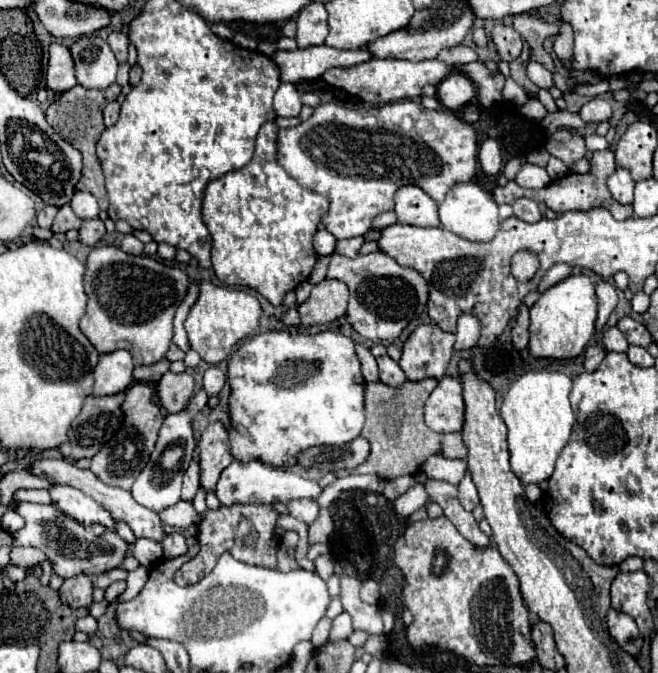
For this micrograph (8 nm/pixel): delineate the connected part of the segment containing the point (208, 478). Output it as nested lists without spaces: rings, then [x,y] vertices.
[[[222,422],[210,424],[200,442],[200,484],[204,490],[214,490],[214,482],[218,482],[218,474],[234,460],[230,454],[230,438],[228,430],[222,426]]]

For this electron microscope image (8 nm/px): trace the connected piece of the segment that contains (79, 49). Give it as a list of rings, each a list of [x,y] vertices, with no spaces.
[[[82,36],[70,44],[76,68],[76,80],[84,88],[108,88],[116,80],[118,62],[106,40],[100,36]]]

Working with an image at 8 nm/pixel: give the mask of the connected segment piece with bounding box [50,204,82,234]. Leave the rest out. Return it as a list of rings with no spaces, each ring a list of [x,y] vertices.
[[[66,204],[66,206],[62,206],[62,208],[58,210],[58,214],[56,214],[50,230],[52,230],[54,234],[58,234],[58,232],[66,232],[66,230],[70,230],[70,228],[78,228],[80,224],[82,224],[82,220],[80,220],[80,218],[72,212],[72,208]]]

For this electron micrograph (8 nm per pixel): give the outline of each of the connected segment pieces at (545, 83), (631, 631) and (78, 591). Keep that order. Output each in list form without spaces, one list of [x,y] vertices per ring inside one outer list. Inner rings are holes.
[[[528,62],[526,66],[526,74],[528,78],[538,86],[538,88],[552,88],[554,82],[552,82],[552,74],[538,62]]]
[[[610,608],[608,610],[608,630],[614,636],[614,640],[622,646],[622,650],[626,650],[630,654],[640,652],[642,636],[640,636],[636,622],[628,614]]]
[[[78,574],[72,576],[68,580],[64,580],[60,592],[60,598],[66,606],[70,608],[90,608],[92,606],[92,580],[86,574]]]

